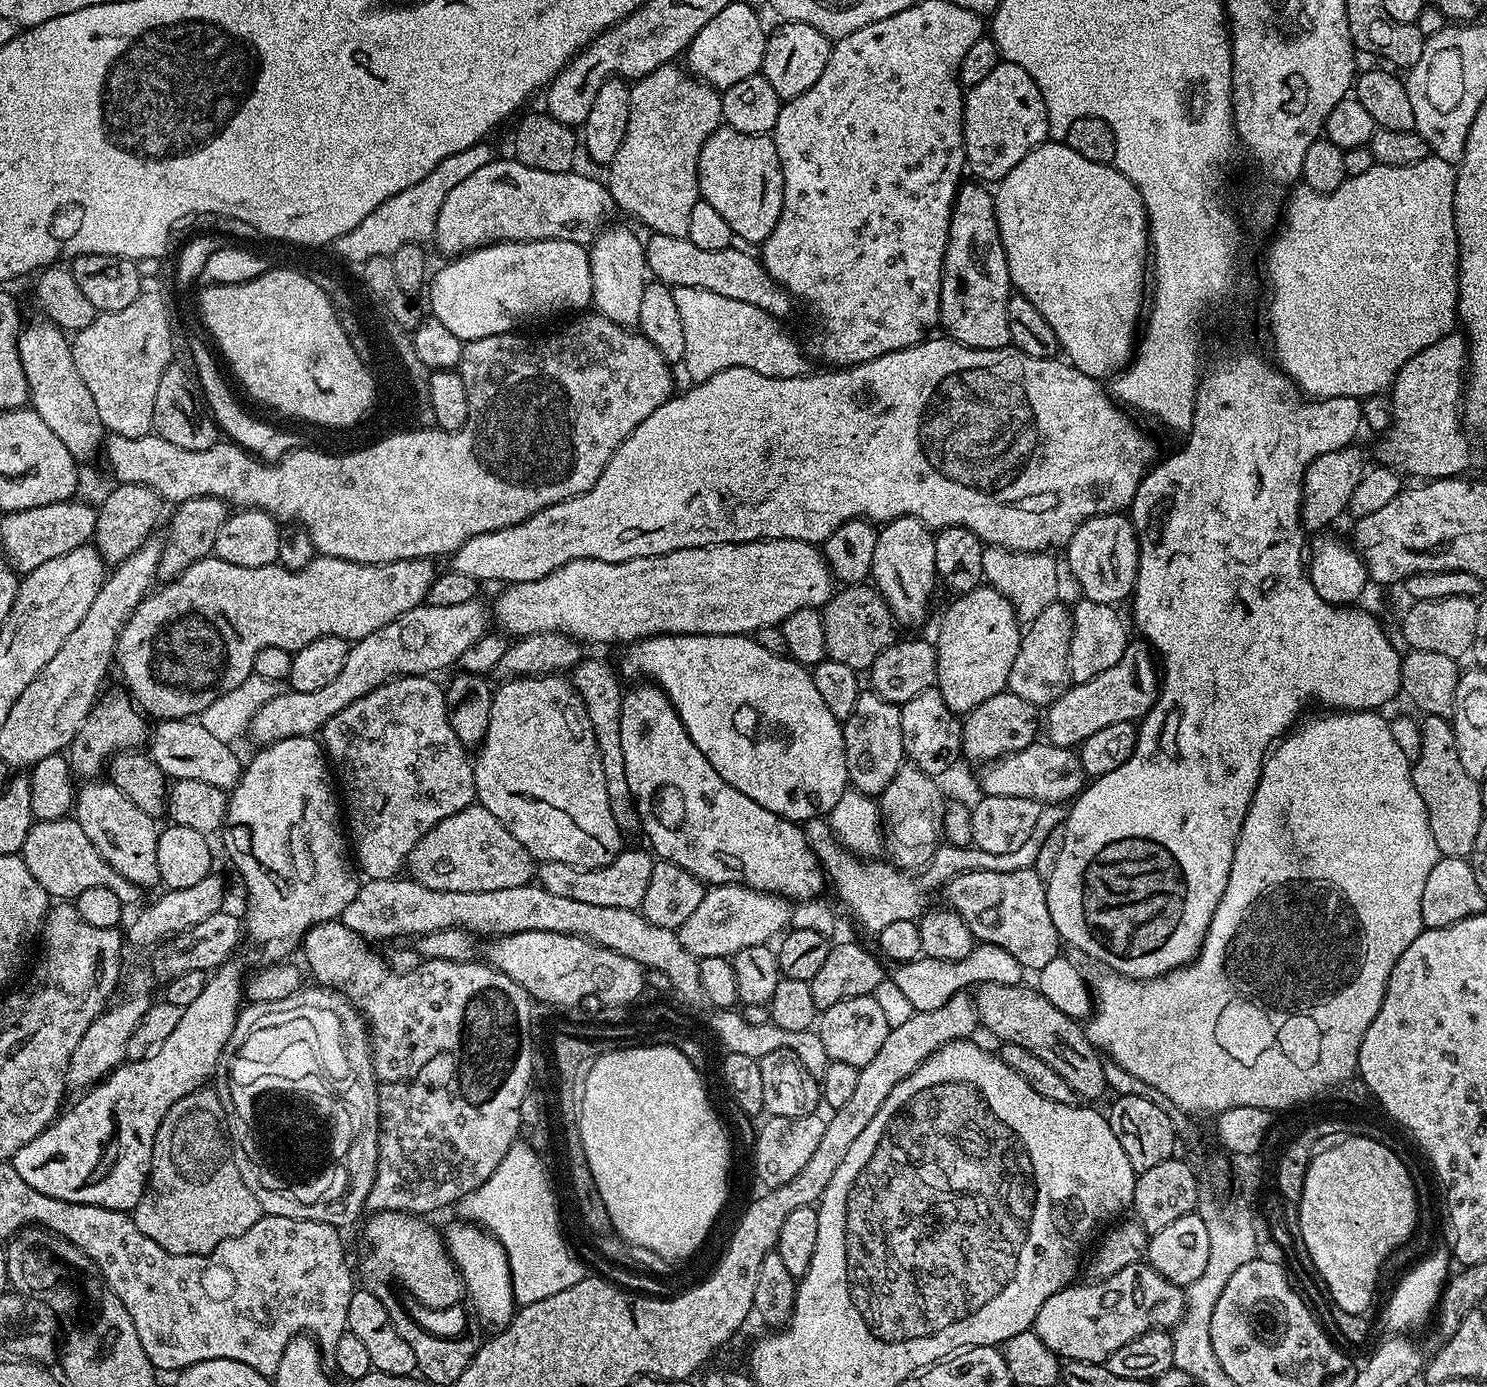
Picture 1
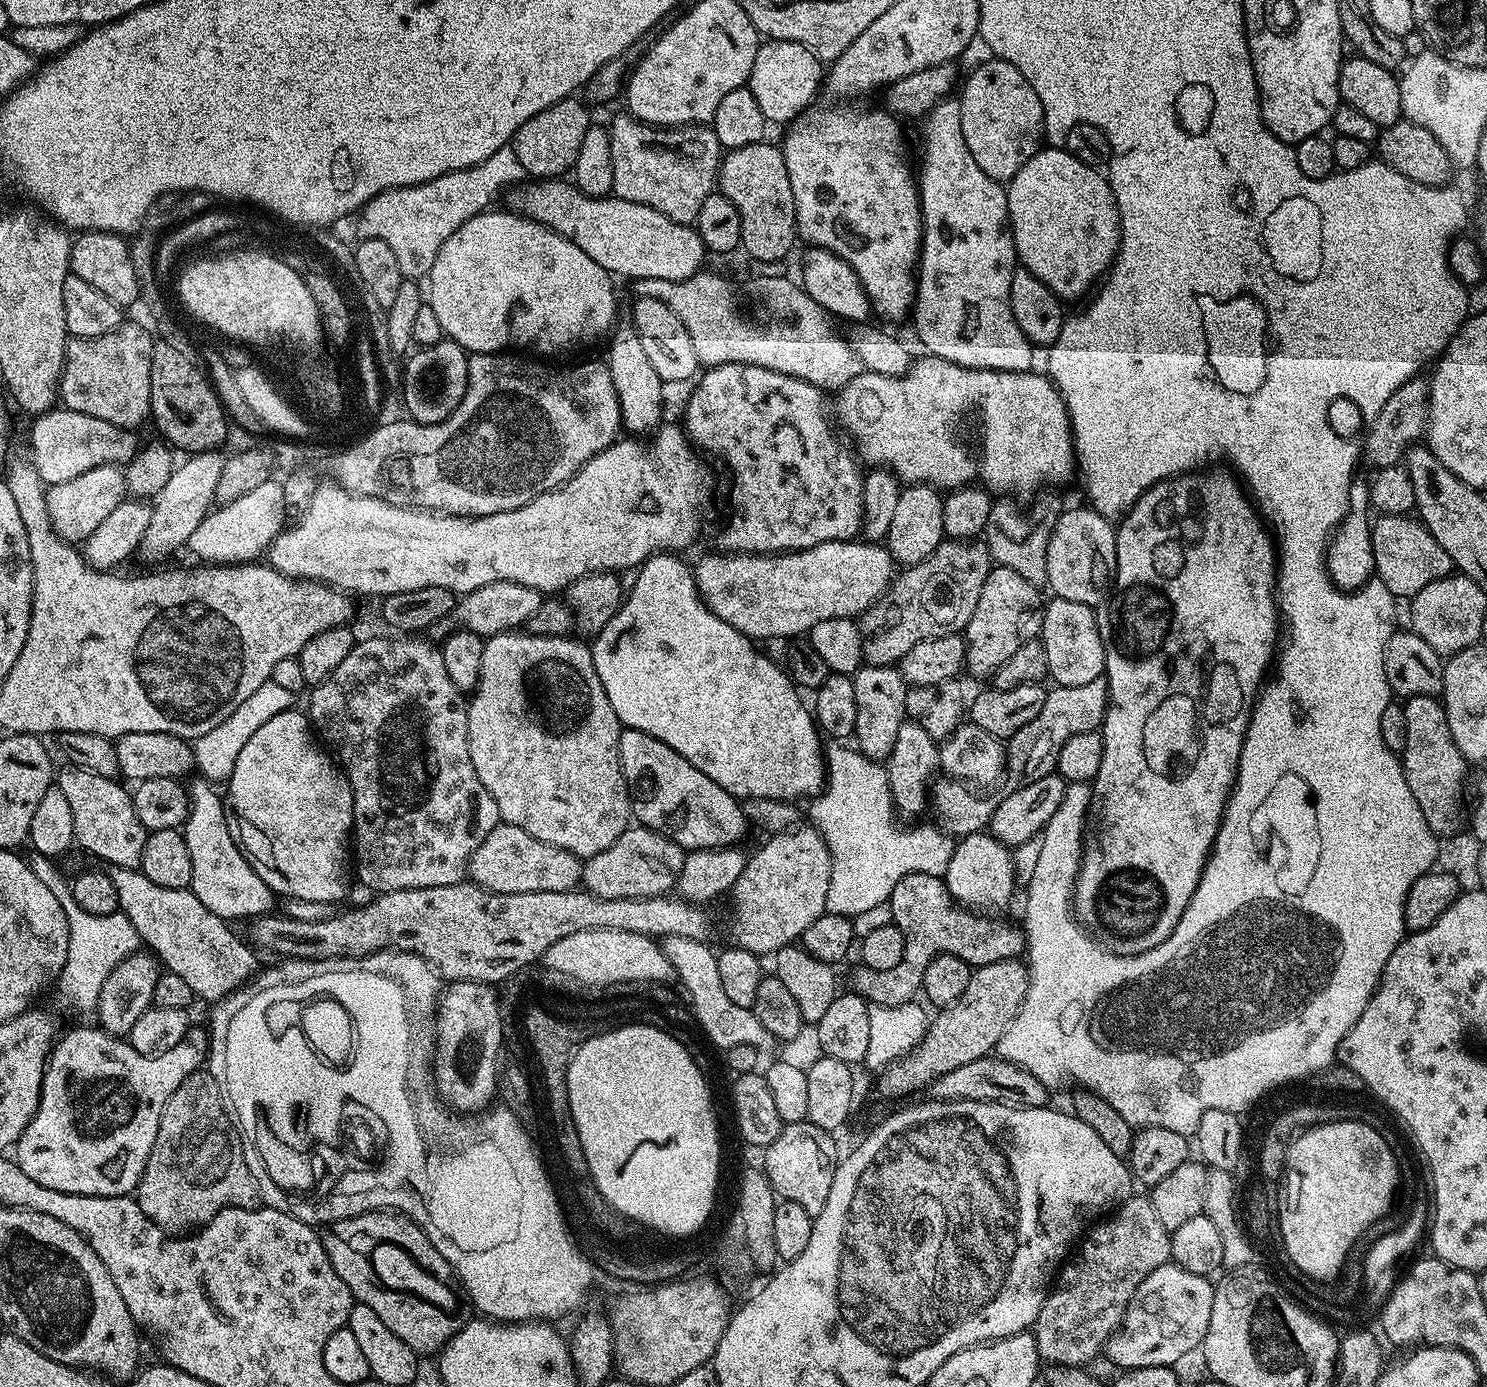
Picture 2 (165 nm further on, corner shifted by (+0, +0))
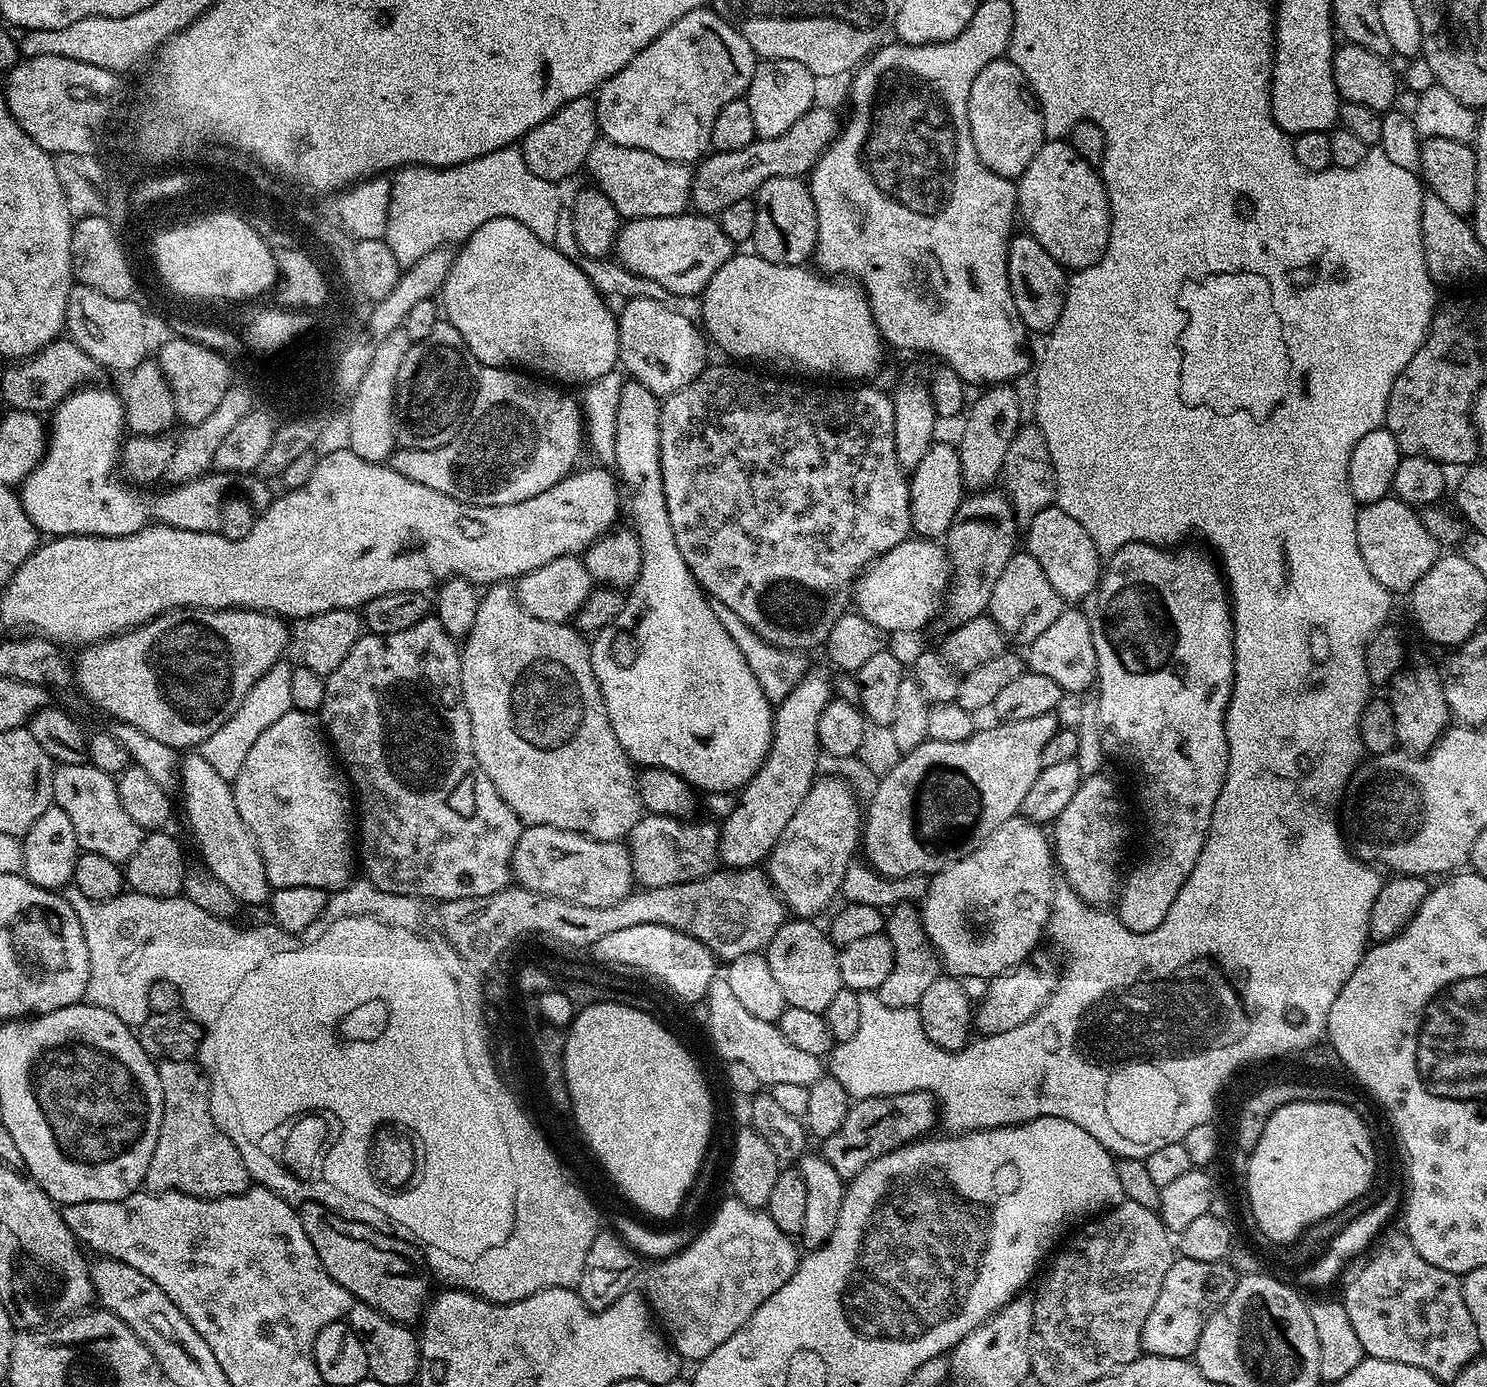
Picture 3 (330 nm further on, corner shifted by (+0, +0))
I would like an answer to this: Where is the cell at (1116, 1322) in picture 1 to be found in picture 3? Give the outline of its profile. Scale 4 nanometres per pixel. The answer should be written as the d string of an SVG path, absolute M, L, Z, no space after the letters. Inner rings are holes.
M1173 1259L1158 1299L1154 1301L1154 1310L1146 1314L1146 1326L1142 1326L1140 1339L1141 1349L1149 1356L1191 1357L1198 1346L1204 1323L1224 1305L1226 1298L1230 1298L1237 1279L1237 1269L1228 1262Z

